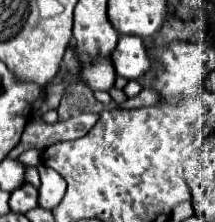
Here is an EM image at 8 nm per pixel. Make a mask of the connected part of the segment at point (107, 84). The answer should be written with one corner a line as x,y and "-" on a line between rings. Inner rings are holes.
91,66
91,70
81,68
81,78
93,88
109,92
115,82
115,68
113,66

